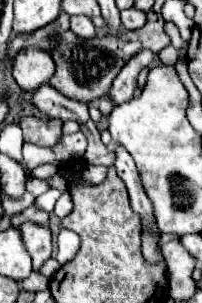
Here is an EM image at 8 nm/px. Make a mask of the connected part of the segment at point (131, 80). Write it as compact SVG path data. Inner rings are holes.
M142 50L140 54L136 54L122 70L120 74L116 76L112 88L110 88L110 94L112 94L112 100L116 100L118 104L124 104L128 100L132 100L134 96L134 90L138 86L138 72L142 68L146 68L150 62L154 60L154 54L150 50Z

